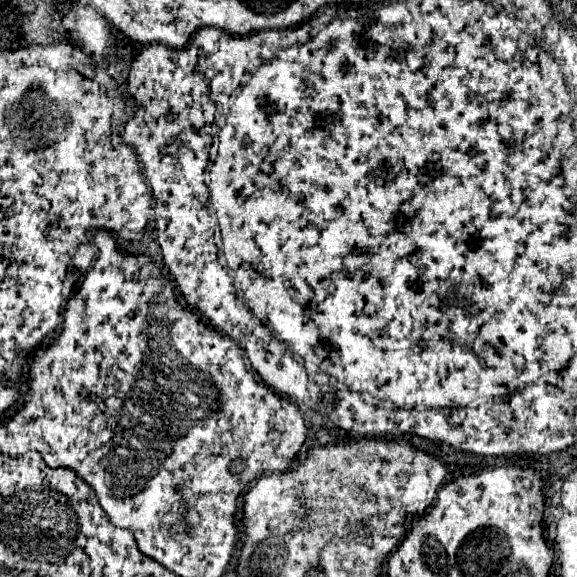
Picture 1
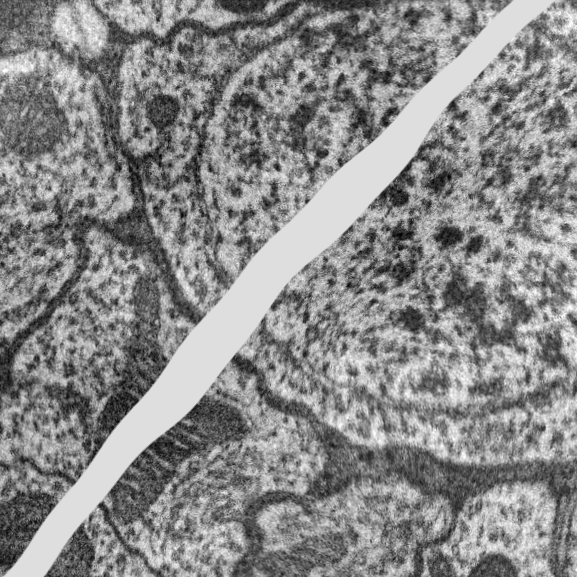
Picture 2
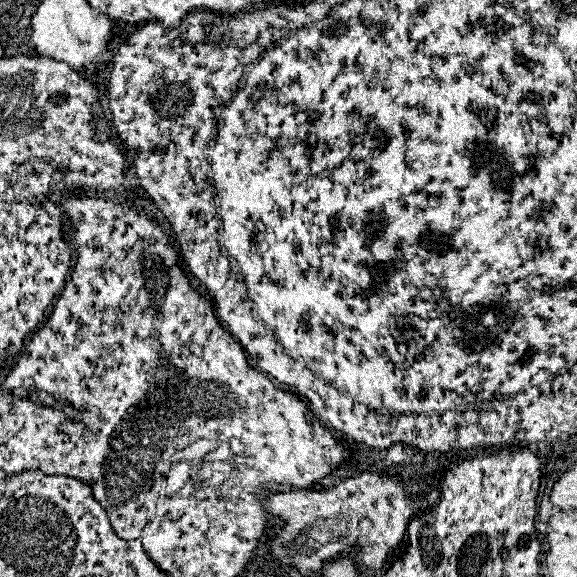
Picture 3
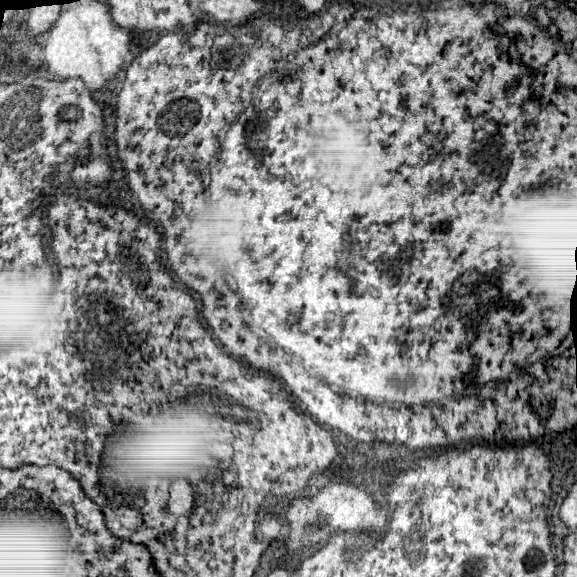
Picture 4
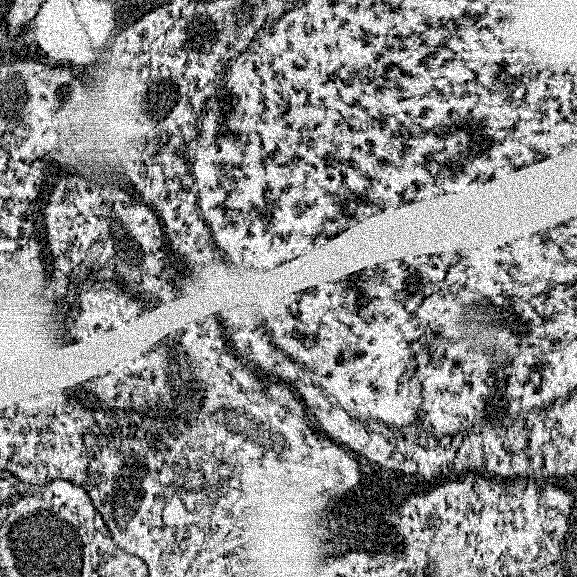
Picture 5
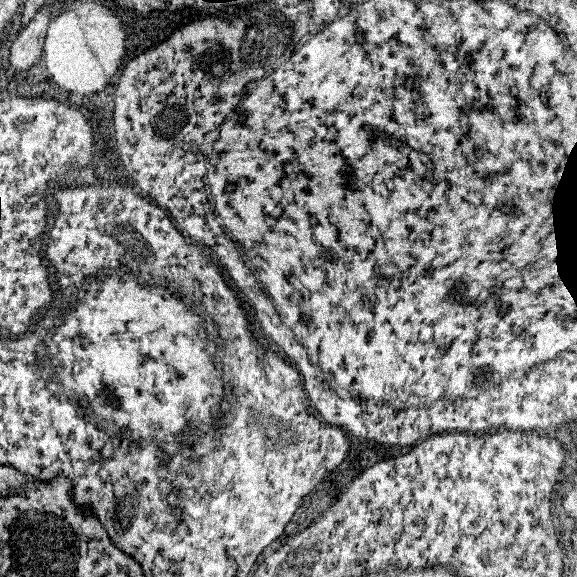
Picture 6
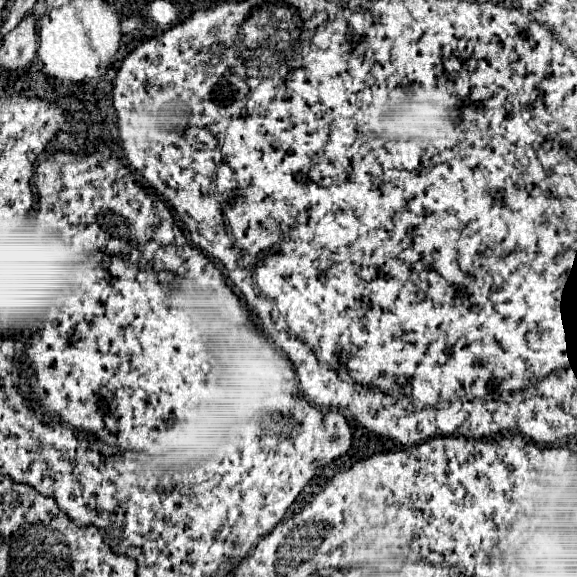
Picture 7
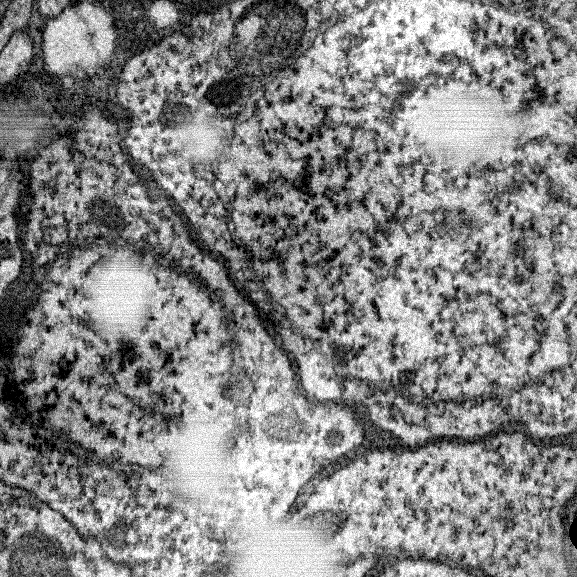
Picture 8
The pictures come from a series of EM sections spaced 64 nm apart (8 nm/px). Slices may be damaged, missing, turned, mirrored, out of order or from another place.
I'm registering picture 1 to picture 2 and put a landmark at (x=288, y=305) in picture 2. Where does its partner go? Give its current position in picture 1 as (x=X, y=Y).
(x=274, y=284)

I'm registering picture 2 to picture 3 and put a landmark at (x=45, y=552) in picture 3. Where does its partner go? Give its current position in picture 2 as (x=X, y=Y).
(x=62, y=574)

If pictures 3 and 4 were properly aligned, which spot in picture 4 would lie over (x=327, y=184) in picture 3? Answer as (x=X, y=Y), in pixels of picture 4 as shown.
(x=341, y=193)

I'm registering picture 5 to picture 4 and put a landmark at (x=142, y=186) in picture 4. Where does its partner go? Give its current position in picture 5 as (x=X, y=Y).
(x=135, y=176)

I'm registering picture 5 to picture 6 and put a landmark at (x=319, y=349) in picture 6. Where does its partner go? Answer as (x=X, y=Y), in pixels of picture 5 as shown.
(x=318, y=363)

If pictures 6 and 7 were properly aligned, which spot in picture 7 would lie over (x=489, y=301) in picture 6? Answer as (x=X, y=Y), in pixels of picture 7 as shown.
(x=493, y=302)

